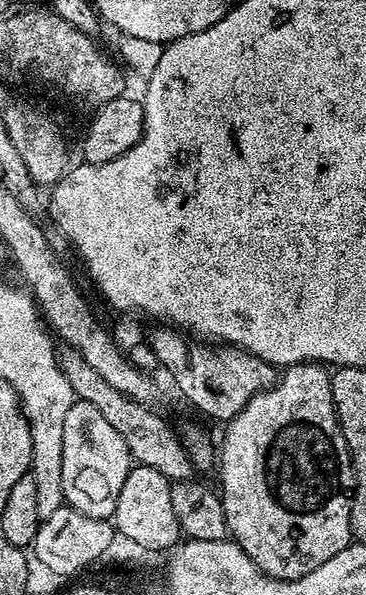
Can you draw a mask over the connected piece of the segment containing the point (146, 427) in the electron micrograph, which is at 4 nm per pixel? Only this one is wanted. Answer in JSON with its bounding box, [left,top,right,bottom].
[60,348,195,483]

